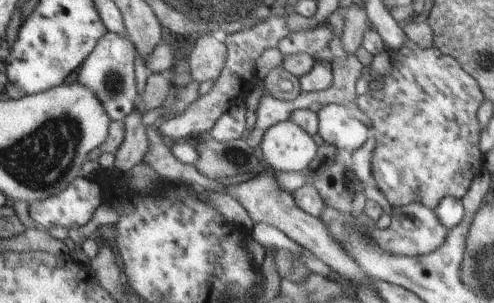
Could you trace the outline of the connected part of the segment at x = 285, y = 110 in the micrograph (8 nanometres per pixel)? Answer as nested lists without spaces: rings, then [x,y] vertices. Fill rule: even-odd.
[[[306,92],[301,93],[294,100],[287,101],[274,98],[270,93],[260,97],[255,110],[257,120],[254,128],[246,131],[244,139],[252,149],[261,144],[262,137],[268,128],[290,118],[291,114],[299,108],[308,108],[312,102],[318,102],[318,92],[312,92],[310,96]]]

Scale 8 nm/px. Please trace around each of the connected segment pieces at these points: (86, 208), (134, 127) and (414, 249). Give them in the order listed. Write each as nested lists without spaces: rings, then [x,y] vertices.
[[[80,176],[62,192],[31,204],[29,213],[32,220],[45,229],[52,226],[80,228],[92,220],[96,208],[102,203],[101,184]]]
[[[135,108],[123,119],[125,122],[125,137],[122,144],[115,152],[115,166],[125,174],[144,160],[148,154],[148,135],[146,125],[142,123],[142,116],[134,111]]]
[[[420,203],[394,208],[390,217],[391,222],[385,229],[380,230],[373,225],[368,226],[371,238],[378,245],[381,244],[384,251],[394,252],[394,254],[405,257],[422,256],[437,249],[446,240],[445,236],[448,236],[448,229],[440,225],[433,209]]]

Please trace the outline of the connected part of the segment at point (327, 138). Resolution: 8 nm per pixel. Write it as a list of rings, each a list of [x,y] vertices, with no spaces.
[[[336,104],[323,106],[317,115],[318,136],[338,153],[354,152],[366,142],[371,132],[369,123],[363,118],[350,114],[349,110]]]

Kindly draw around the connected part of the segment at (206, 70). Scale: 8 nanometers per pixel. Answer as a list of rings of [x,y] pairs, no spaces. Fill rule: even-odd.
[[[211,34],[192,38],[188,62],[192,81],[214,81],[221,75],[227,57],[225,43],[220,42]]]

